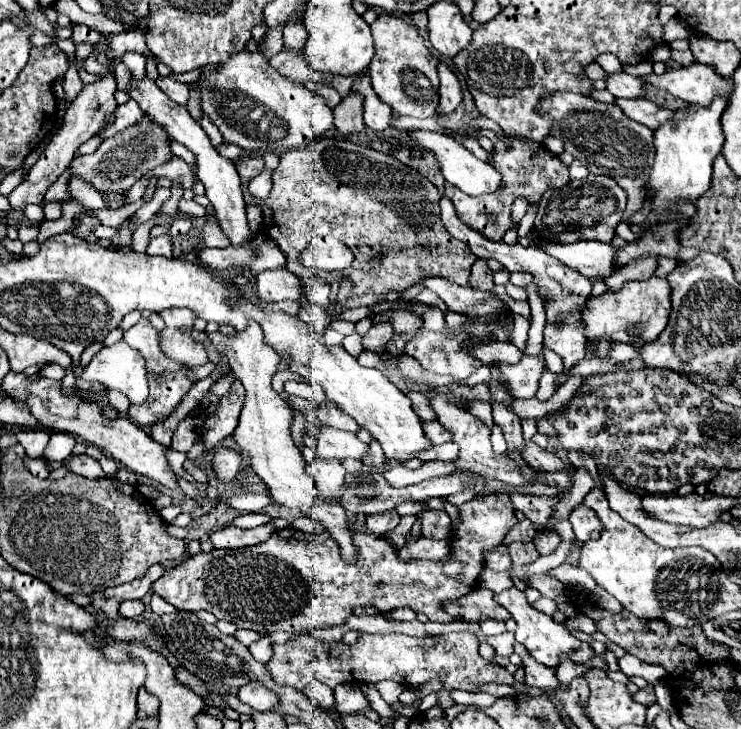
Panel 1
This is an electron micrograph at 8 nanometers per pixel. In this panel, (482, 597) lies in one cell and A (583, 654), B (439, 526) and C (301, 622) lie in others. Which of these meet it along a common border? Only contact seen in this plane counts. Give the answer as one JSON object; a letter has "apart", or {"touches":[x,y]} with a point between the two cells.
{"A":{"touches":[500,605]},"B":"apart","C":{"touches":[454,600]}}

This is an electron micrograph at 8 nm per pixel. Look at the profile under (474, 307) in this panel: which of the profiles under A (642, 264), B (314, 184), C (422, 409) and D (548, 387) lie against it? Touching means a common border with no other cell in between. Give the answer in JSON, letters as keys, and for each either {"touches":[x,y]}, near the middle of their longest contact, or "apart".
{"A":"apart","B":{"touches":[446,279]},"C":"apart","D":"apart"}

